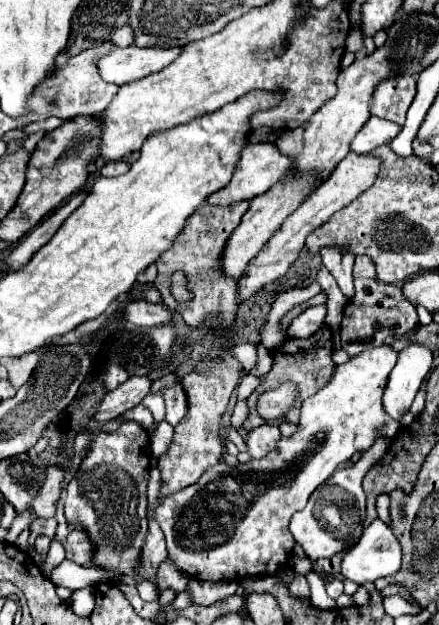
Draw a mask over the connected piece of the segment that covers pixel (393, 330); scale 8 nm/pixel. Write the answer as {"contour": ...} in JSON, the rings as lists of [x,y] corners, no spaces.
{"contour":[[[356,278],[354,280],[354,298],[344,308],[344,318],[340,324],[340,340],[342,348],[352,356],[364,350],[372,350],[384,344],[390,338],[398,338],[410,334],[418,328],[418,314],[416,308],[408,302],[402,288],[396,284],[384,284],[370,278]]]}

